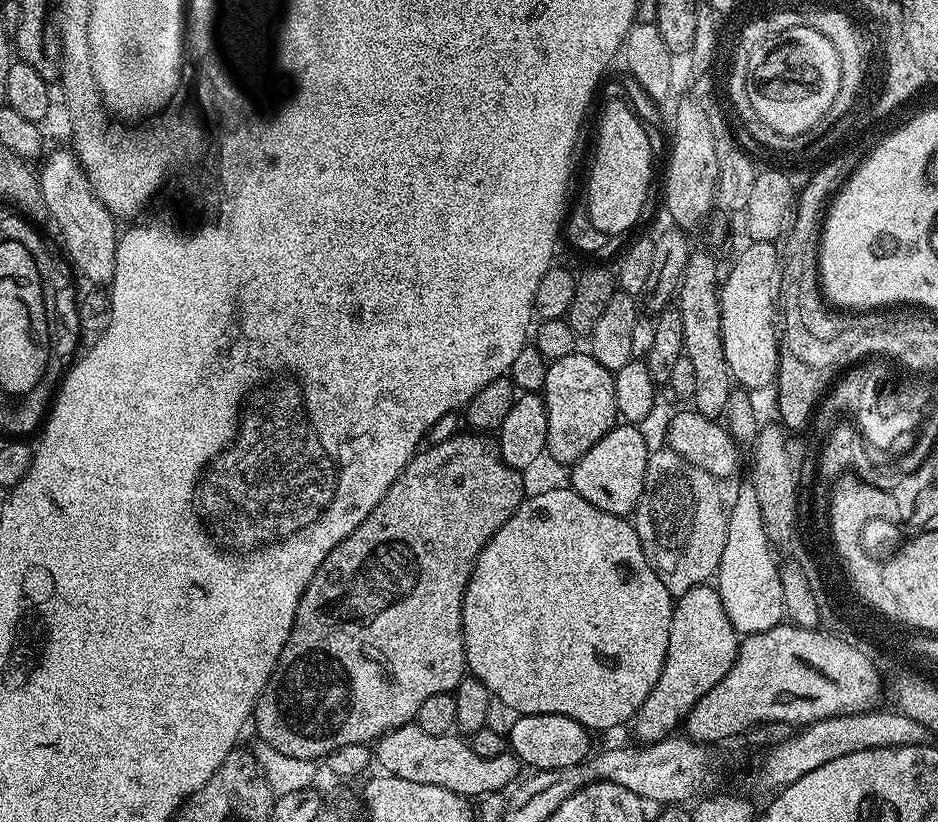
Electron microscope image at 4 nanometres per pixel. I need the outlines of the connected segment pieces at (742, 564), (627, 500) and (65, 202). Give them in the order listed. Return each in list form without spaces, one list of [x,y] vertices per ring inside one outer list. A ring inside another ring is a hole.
[[[750,478],[736,488],[736,498],[727,511],[727,532],[724,550],[714,584],[732,628],[742,636],[765,632],[783,623],[785,595],[774,554],[767,547],[765,524],[759,509],[758,494]]]
[[[627,422],[617,423],[607,432],[581,460],[571,465],[572,480],[570,486],[590,506],[598,506],[598,510],[606,510],[606,514],[631,517],[642,498],[650,447],[644,441],[641,429]]]
[[[56,151],[54,163],[43,172],[43,197],[51,209],[47,213],[60,231],[64,243],[63,255],[77,268],[79,275],[97,286],[111,285],[116,269],[116,241],[118,220],[96,197],[79,161],[71,151]],[[72,259],[72,260],[71,260]]]

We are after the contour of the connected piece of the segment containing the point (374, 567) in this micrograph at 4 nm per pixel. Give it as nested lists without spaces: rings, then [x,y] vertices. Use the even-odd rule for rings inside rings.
[[[468,434],[472,436],[452,436],[449,440],[440,440],[437,444],[432,444],[428,449],[417,451],[411,462],[402,470],[402,474],[398,474],[398,478],[390,486],[390,490],[386,490],[386,494],[378,502],[378,506],[374,506],[374,510],[370,510],[370,514],[366,514],[366,518],[356,529],[351,532],[342,542],[338,542],[338,546],[334,546],[334,550],[330,550],[330,554],[325,558],[318,567],[314,578],[310,578],[310,582],[306,586],[306,590],[302,594],[302,598],[296,607],[296,617],[294,618],[294,626],[290,630],[290,638],[286,638],[286,646],[282,646],[282,654],[278,658],[278,662],[274,666],[274,670],[270,674],[270,678],[266,682],[266,686],[262,690],[262,694],[256,700],[256,711],[254,713],[254,725],[256,724],[256,736],[265,740],[270,746],[274,746],[274,750],[278,750],[278,754],[290,754],[290,758],[306,758],[313,762],[320,762],[334,753],[340,747],[350,746],[351,743],[368,744],[375,742],[380,737],[392,732],[396,728],[401,728],[403,724],[411,724],[415,721],[418,709],[421,708],[422,702],[426,702],[426,698],[430,698],[434,694],[454,693],[460,683],[463,682],[466,675],[466,665],[464,662],[464,627],[462,626],[462,606],[464,605],[464,591],[468,585],[468,579],[472,577],[472,568],[476,565],[478,554],[490,542],[490,538],[500,529],[500,527],[508,521],[518,510],[518,506],[524,503],[526,499],[526,491],[524,492],[524,480],[517,469],[510,467],[500,456],[500,450],[495,439],[489,438],[484,434]]]

